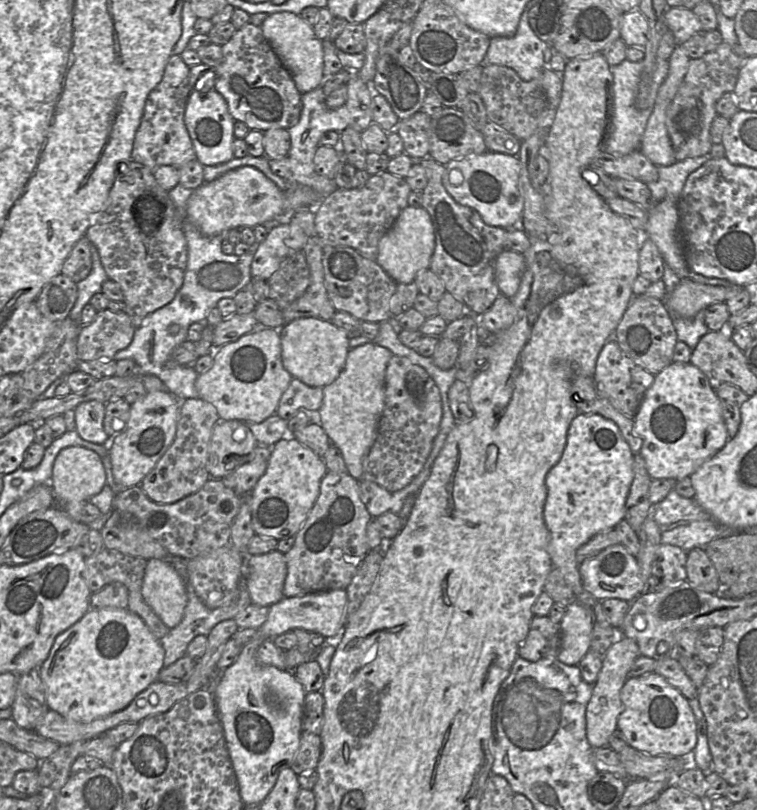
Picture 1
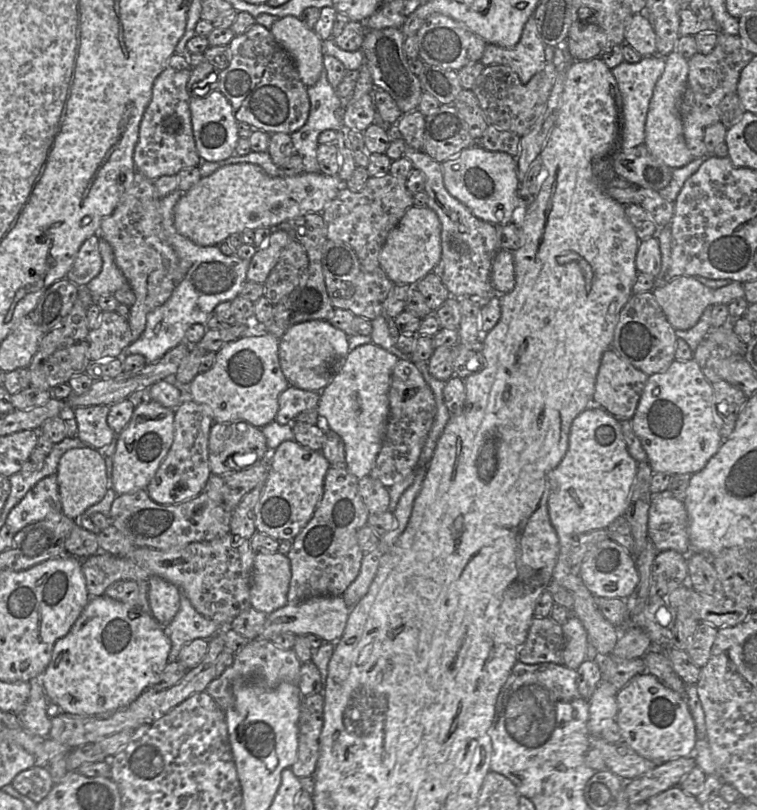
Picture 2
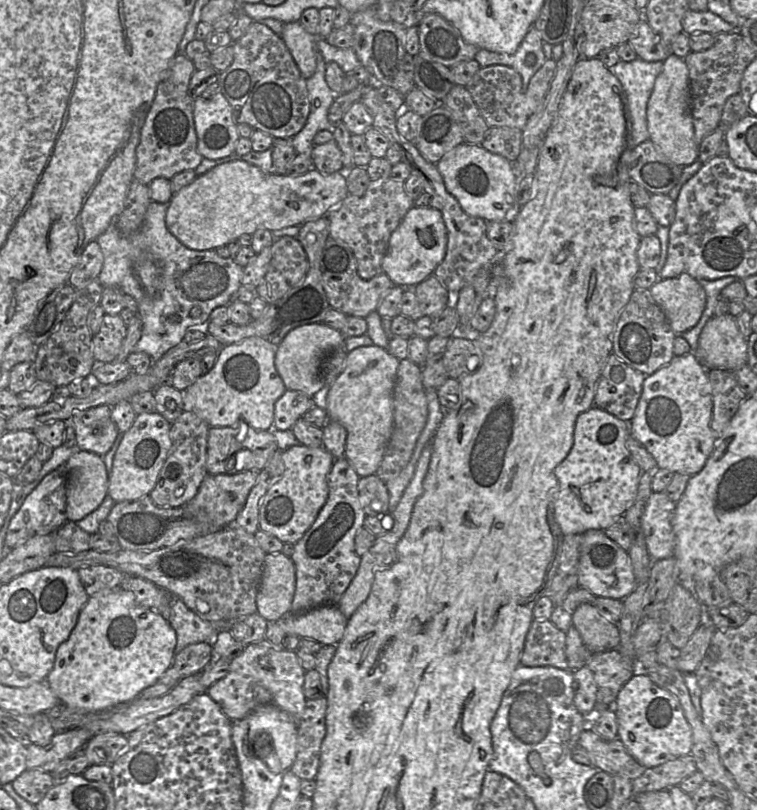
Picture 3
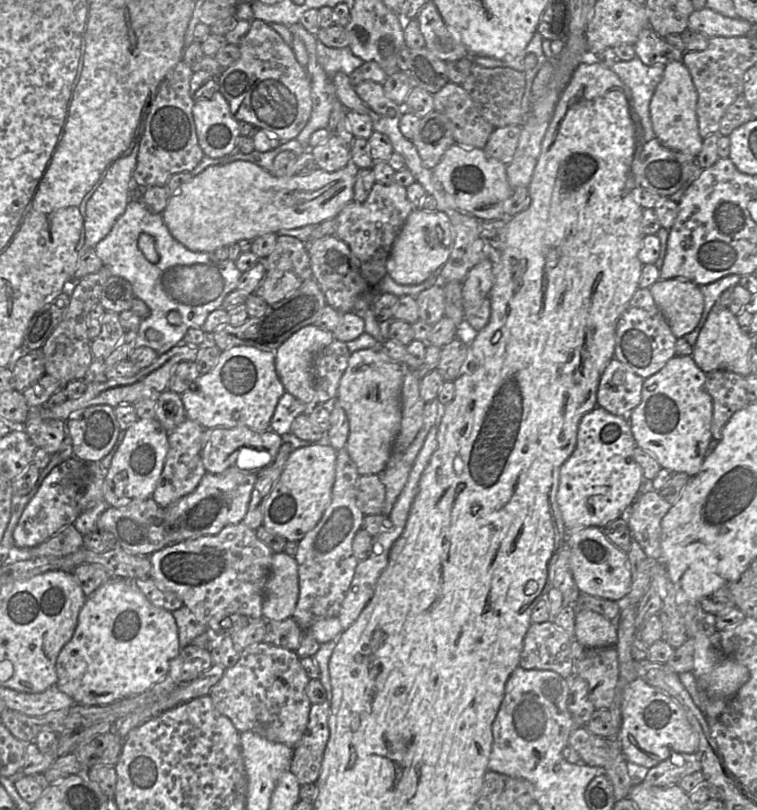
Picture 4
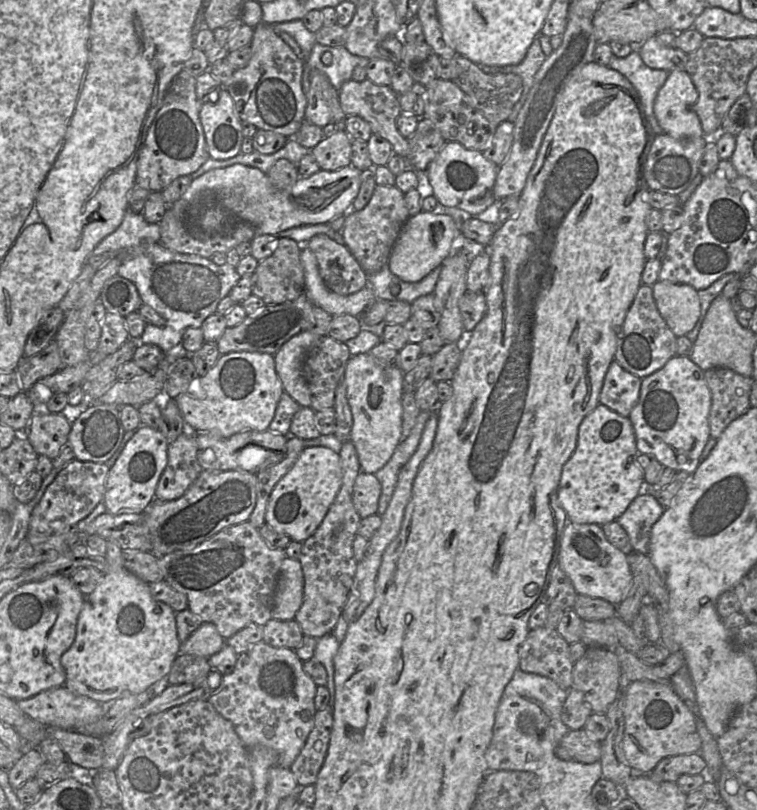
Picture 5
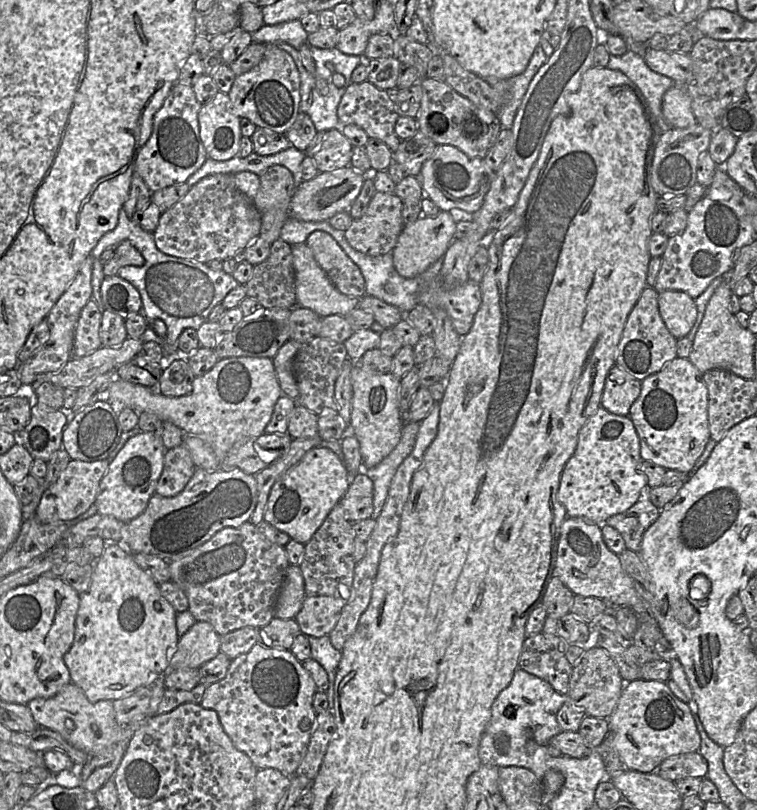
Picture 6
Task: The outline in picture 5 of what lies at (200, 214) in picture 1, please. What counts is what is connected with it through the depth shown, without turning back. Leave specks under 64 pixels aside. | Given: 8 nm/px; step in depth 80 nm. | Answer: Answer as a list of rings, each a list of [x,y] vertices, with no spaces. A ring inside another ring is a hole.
[[[234,164],[225,168],[217,168],[207,171],[192,180],[179,200],[169,205],[176,217],[181,217],[187,228],[191,228],[188,218],[194,218],[200,214],[205,204],[213,206],[222,204],[238,219],[249,223],[255,230],[255,235],[279,235],[284,230],[301,225],[327,224],[340,215],[347,215],[352,208],[352,203],[359,193],[361,184],[360,174],[352,166],[344,167],[337,171],[319,170],[307,178],[299,178],[290,188],[279,190],[270,182],[267,174],[258,168],[243,164]]]

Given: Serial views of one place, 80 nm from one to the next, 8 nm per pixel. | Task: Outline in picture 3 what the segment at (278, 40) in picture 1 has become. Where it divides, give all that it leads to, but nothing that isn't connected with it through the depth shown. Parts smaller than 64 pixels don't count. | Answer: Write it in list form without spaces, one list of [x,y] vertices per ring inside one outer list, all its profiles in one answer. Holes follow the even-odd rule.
[[[300,22],[284,23],[281,38],[289,49],[302,76],[309,79],[316,70],[316,36],[307,32]]]

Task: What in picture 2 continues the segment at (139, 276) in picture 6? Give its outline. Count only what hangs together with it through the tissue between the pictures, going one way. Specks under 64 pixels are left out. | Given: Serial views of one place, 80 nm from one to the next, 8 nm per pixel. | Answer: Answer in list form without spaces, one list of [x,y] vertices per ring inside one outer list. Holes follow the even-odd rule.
[[[175,190],[160,199],[164,239],[178,257],[178,285],[163,305],[147,314],[145,330],[124,349],[122,355],[143,355],[148,364],[157,362],[168,351],[185,342],[186,331],[191,325],[205,325],[214,308],[221,302],[231,302],[236,298],[247,281],[250,260],[234,254],[226,256],[218,245],[200,246],[178,233],[174,225],[174,207],[183,193]],[[99,238],[99,251],[102,257],[102,269],[86,287],[90,290],[96,303],[102,295],[113,295],[117,290],[129,288],[130,285],[117,266],[111,245],[103,238]]]

